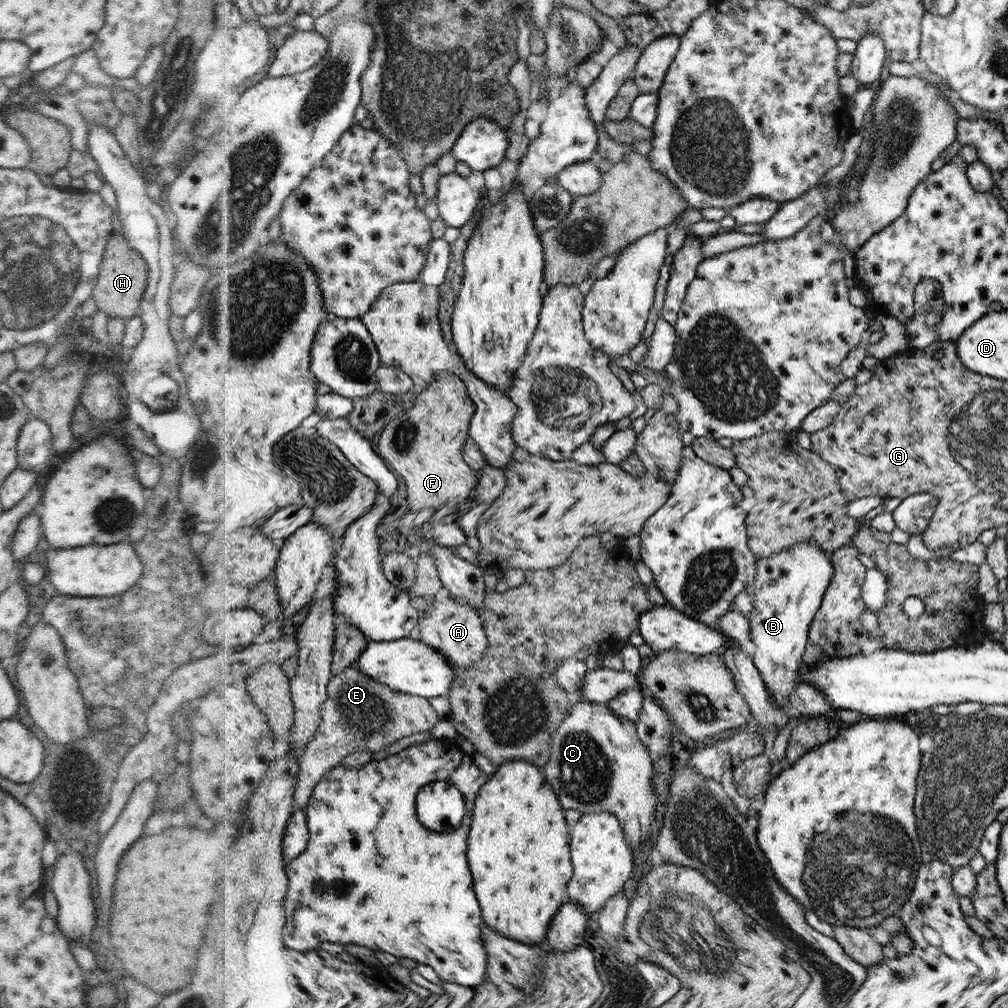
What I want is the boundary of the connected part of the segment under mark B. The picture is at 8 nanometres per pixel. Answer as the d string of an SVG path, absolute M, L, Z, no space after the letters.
M804 539L791 550L782 550L780 553L756 558L756 560L759 563L759 576L755 578L755 584L752 585L751 595L754 600L754 609L749 617L750 634L752 634L752 642L756 649L751 658L760 671L760 677L767 684L768 693L774 698L774 703L780 709L789 709L792 712L791 696L801 682L799 679L800 665L803 664L804 649L810 642L811 622L815 620L822 605L824 593L835 576L835 567L832 566L830 555L812 539Z

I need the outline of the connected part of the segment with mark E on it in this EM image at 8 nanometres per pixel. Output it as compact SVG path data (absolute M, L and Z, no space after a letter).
M348 665L344 673L334 674L329 684L330 696L324 703L320 732L301 758L302 773L296 790L296 807L304 810L311 805L316 788L338 765L360 750L386 751L398 740L431 731L443 716L429 698L398 692L391 686L364 673L360 666Z

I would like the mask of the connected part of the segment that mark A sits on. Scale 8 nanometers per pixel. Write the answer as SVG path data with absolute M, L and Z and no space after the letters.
M450 593L436 597L434 605L422 613L419 625L422 641L435 646L444 655L448 655L448 659L456 668L462 668L462 670L472 668L472 665L477 664L487 652L489 642L486 624L479 610L463 603Z

